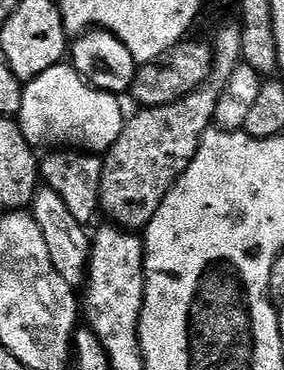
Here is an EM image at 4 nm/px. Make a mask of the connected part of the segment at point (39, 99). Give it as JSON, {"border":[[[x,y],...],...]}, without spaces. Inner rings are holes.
{"border":[[[61,63],[53,69],[48,69],[42,75],[38,75],[33,81],[23,86],[24,98],[22,107],[18,114],[20,130],[24,132],[25,139],[29,145],[72,145],[73,150],[87,151],[92,155],[103,155],[108,148],[122,135],[126,113],[120,110],[120,105],[115,96],[110,93],[101,93],[100,90],[92,88],[71,64]]]}

